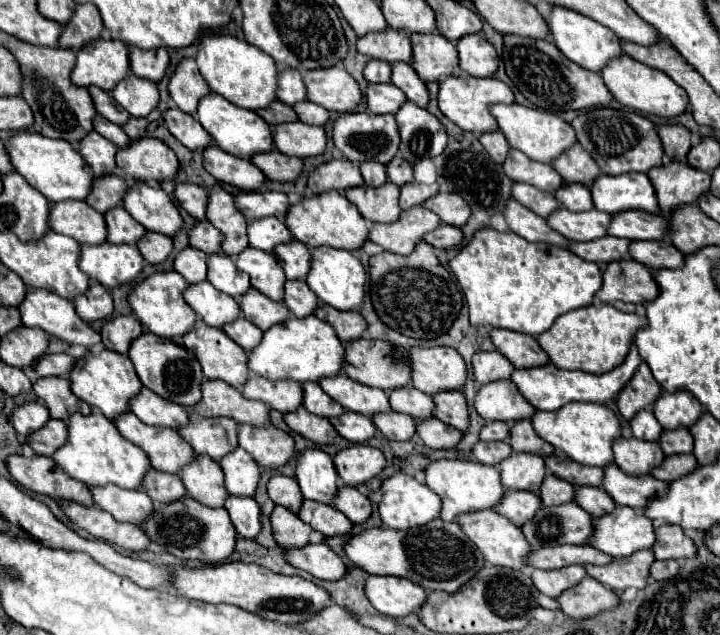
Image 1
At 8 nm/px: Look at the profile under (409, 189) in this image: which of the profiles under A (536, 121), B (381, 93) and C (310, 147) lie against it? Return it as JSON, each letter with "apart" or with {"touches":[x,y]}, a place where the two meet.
{"A":"apart","B":"apart","C":"apart"}

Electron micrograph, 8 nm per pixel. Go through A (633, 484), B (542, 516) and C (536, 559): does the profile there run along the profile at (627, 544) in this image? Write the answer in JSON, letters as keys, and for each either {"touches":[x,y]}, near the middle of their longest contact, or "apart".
{"A":{"touches":[629,507]},"B":{"touches":[593,530]},"C":{"touches":[601,551]}}

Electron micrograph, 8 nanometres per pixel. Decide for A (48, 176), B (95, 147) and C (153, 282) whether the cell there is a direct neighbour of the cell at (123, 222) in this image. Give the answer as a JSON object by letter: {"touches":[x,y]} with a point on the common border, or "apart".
{"A":"apart","B":"apart","C":"apart"}

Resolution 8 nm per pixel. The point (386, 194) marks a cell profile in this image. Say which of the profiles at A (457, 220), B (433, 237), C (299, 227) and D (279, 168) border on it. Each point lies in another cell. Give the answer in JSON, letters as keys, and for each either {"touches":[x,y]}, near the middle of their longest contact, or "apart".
{"A":"apart","B":"apart","C":{"touches":[356,207]},"D":"apart"}

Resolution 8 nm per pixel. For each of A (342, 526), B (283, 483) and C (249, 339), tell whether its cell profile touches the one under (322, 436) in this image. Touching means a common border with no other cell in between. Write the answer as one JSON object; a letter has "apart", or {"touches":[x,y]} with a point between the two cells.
{"A":"apart","B":"apart","C":"apart"}

